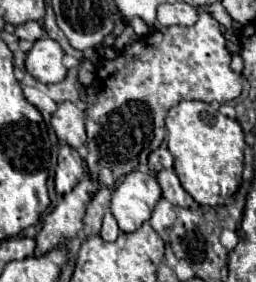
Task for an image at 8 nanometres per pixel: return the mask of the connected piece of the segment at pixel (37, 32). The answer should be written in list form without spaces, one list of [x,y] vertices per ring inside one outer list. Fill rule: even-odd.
[[[28,21],[28,23],[20,25],[20,27],[16,27],[16,37],[20,37],[20,39],[38,41],[42,35],[44,35],[44,29],[42,29],[42,25],[36,23],[36,21]]]

